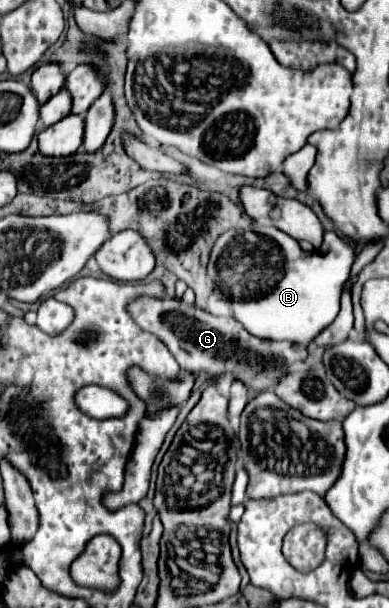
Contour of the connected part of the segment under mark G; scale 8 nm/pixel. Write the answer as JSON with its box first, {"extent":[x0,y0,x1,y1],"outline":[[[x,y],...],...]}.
{"extent":[126,297,308,393],"outline":[[[136,297],[126,309],[140,329],[156,335],[170,349],[184,371],[210,373],[214,379],[220,375],[238,377],[240,381],[246,381],[250,393],[272,389],[278,383],[278,377],[284,375],[284,363],[304,361],[308,355],[308,347],[304,345],[254,337],[236,319],[214,317],[202,309],[182,303],[180,299]]]}

